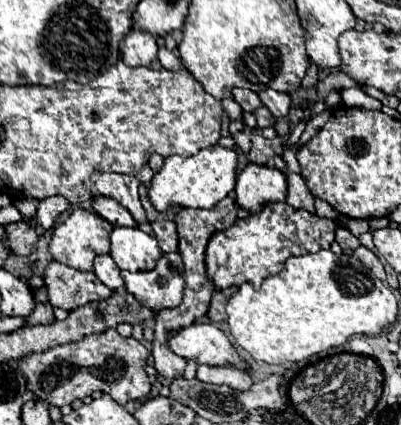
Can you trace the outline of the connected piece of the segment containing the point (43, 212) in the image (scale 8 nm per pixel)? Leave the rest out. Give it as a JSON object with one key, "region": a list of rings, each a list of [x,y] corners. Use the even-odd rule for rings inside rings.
{"region":[[[50,196],[44,198],[38,206],[38,220],[44,226],[44,230],[50,230],[60,214],[64,214],[70,208],[70,202],[64,196]]]}

